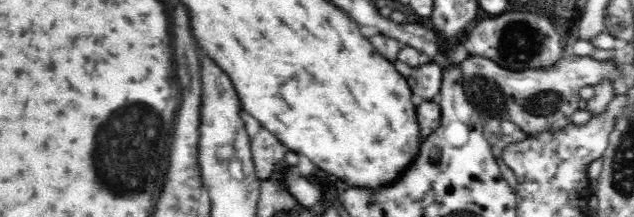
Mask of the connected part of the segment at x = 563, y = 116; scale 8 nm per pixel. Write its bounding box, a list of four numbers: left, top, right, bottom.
[460,55,618,195]

